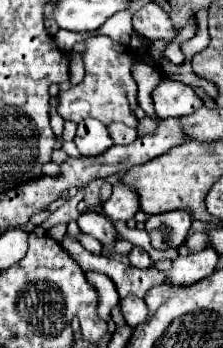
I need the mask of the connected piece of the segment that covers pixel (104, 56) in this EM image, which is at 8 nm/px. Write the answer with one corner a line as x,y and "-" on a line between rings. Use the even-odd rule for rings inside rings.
107,36
89,38
85,44
87,44
87,52
83,52
85,80
83,84
59,92
57,112
61,114
63,120
71,120
77,124
87,118
97,118
105,126
113,122
123,122
127,126
137,128
139,120
135,112
131,112
131,102
129,102
129,94
137,94
137,84
131,74
131,68
137,62
135,56
129,54
127,46
117,44

